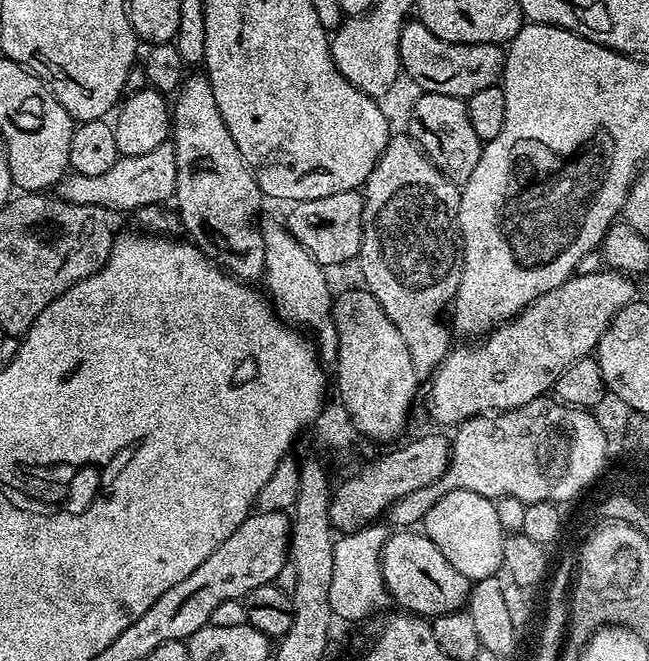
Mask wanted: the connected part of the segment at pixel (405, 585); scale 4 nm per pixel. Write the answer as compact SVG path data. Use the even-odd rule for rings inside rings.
M396 530L391 533L382 550L382 578L388 587L389 597L400 603L409 614L425 618L461 611L468 603L470 582L442 555L442 550L430 542L420 530Z

